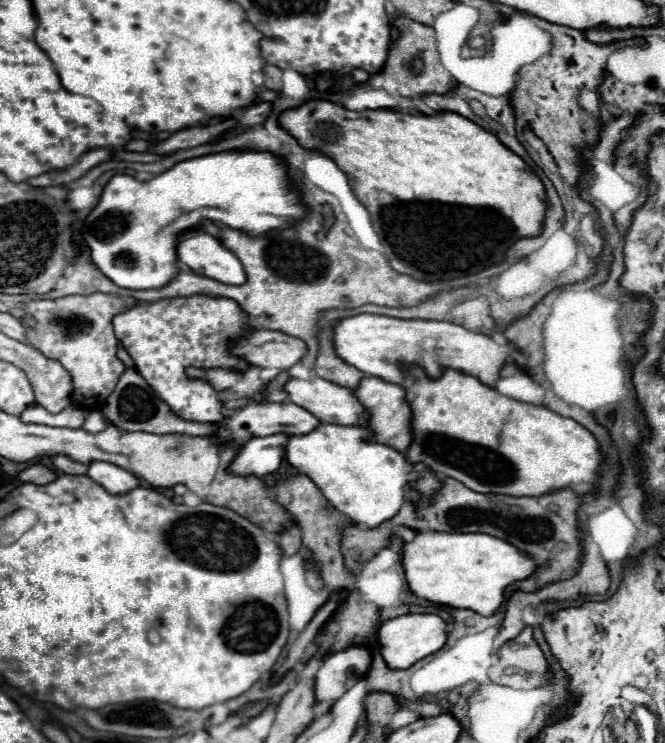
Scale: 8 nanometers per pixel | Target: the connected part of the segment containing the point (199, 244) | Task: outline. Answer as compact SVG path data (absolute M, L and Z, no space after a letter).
M192 230L180 236L178 260L188 264L194 272L224 284L244 284L246 272L242 262L204 230Z

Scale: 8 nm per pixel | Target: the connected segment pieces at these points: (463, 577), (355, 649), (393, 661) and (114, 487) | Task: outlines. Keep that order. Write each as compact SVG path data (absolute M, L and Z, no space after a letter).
M418 532L416 538L404 546L402 562L412 594L444 606L470 608L482 616L492 616L502 606L506 588L518 580L530 578L538 568L536 560L528 552L520 552L506 540L494 538L490 534L452 534L452 532Z
M348 646L346 650L332 652L324 660L322 668L316 672L316 698L338 700L348 688L352 688L360 678L366 676L372 662L372 652L368 646Z
M404 614L382 622L378 634L386 664L390 668L410 668L414 662L438 652L446 644L448 624L436 614Z
M108 462L90 464L88 476L100 486L104 486L110 494L126 494L140 486L140 480L134 474L130 474L128 470L116 464L108 464Z

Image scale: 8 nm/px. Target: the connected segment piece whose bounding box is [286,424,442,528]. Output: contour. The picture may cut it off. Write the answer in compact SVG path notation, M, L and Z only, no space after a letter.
M320 424L320 428L308 436L290 436L286 458L294 468L316 482L332 508L344 512L344 516L352 516L356 524L364 524L368 528L376 528L394 518L400 512L408 490L414 488L422 498L430 500L442 486L442 480L434 470L420 462L412 464L402 452L374 442L368 428Z

